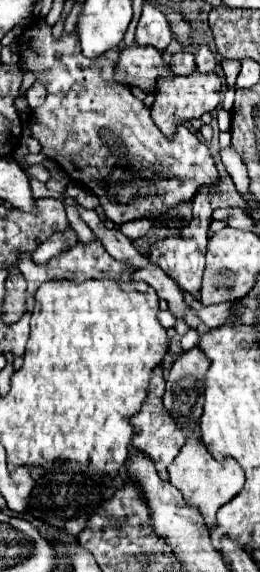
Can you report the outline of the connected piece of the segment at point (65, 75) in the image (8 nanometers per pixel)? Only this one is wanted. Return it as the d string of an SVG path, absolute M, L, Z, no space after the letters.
M36 20L30 30L20 36L20 44L22 72L34 72L48 88L44 106L30 114L32 136L42 144L42 152L54 160L74 184L98 190L102 178L110 174L110 166L130 166L130 170L134 168L142 178L150 180L172 180L172 192L160 192L154 194L154 198L128 202L126 206L110 202L104 192L104 214L116 226L144 218L144 214L166 214L170 208L190 202L202 188L220 192L220 176L206 144L188 132L186 126L178 126L176 136L168 140L150 118L150 108L134 98L130 86L114 82L114 66L122 52L120 48L108 50L106 56L100 58L84 58L76 32L62 34L60 40L54 40L52 28L44 20Z

